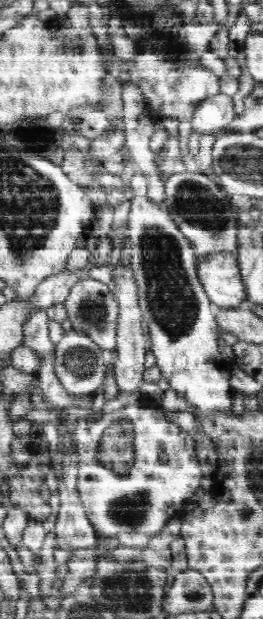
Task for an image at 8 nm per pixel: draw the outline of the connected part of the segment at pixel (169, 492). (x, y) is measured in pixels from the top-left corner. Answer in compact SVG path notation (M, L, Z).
M139 403L139 407L123 407L118 412L99 414L91 419L76 421L76 454L79 465L79 495L91 525L105 539L117 539L119 547L145 549L149 541L165 529L171 517L183 511L183 503L195 495L201 487L201 465L195 450L195 440L187 431L174 423L169 423L165 413L145 413L149 405Z

